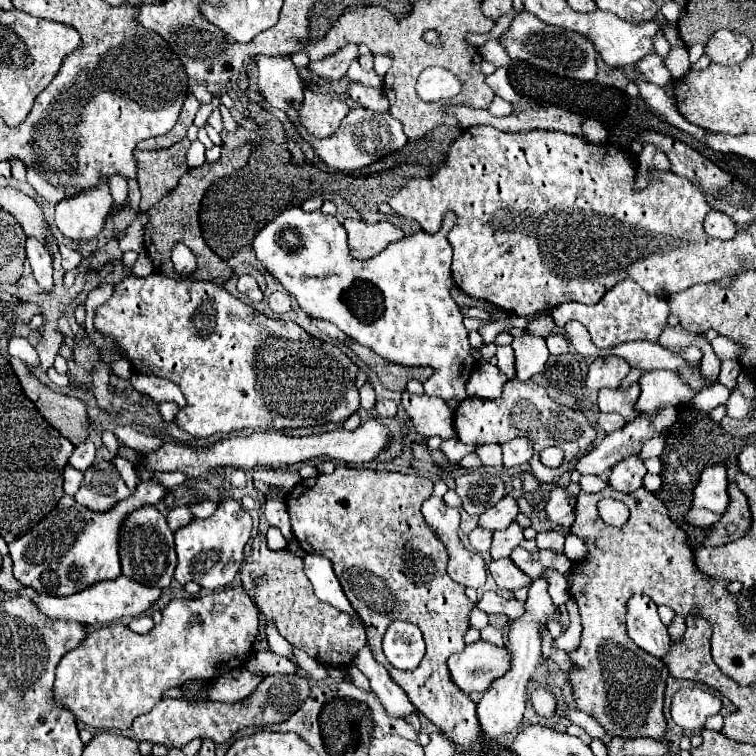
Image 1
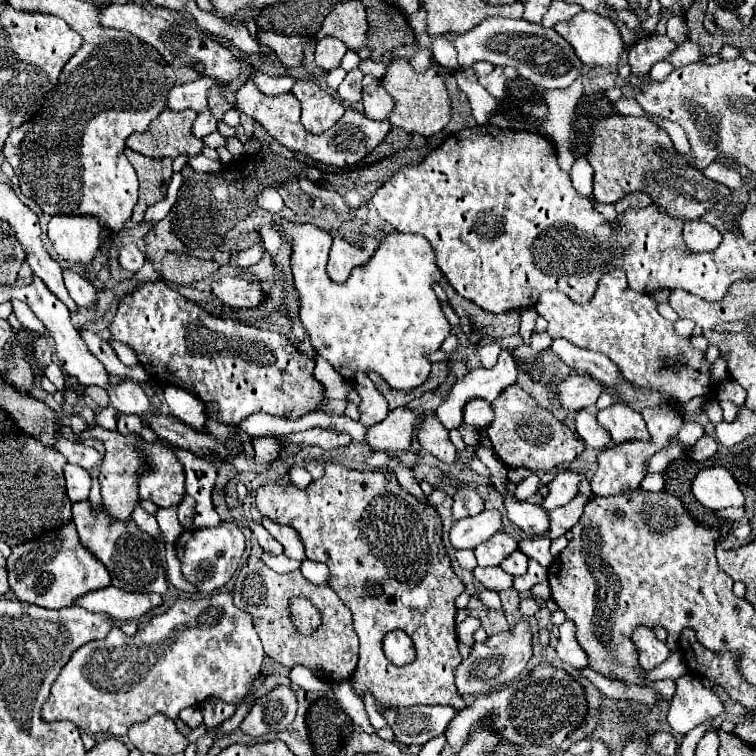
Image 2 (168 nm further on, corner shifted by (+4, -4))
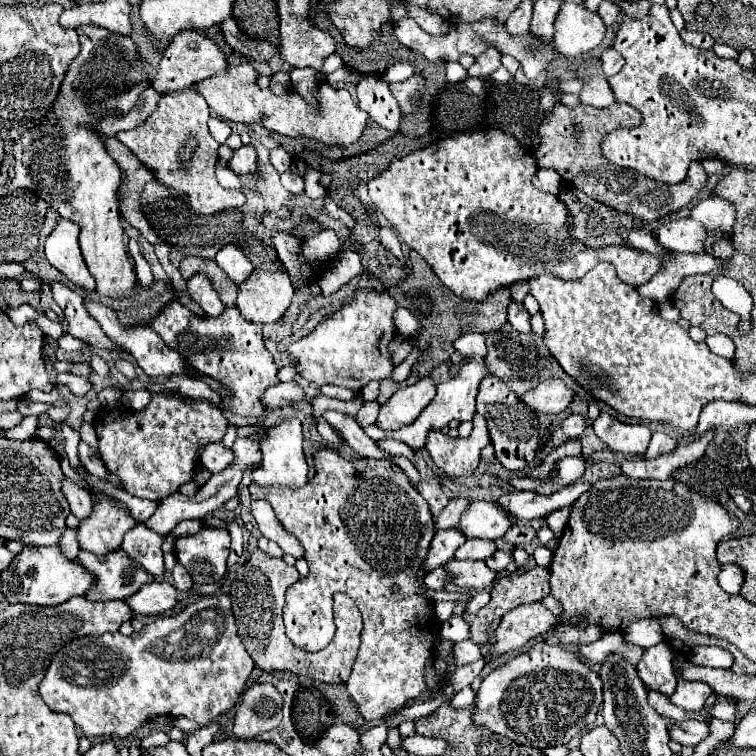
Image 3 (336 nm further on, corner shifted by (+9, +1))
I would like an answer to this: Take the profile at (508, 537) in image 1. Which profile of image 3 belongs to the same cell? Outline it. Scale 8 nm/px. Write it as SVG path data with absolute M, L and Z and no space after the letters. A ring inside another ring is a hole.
M466 540L454 554L456 560L488 560L496 552L494 540Z

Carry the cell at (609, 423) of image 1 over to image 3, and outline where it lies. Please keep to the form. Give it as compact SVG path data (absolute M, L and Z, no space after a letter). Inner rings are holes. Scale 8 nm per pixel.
M570 414L570 416L562 422L564 434L570 436L570 438L574 438L574 440L584 438L586 428L588 428L588 420L586 420L582 414Z

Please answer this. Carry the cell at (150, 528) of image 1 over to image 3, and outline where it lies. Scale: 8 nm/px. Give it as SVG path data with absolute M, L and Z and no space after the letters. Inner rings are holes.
M122 548L98 558L102 562L96 562L96 554L92 552L80 550L78 554L80 564L84 564L96 576L96 582L86 594L90 600L122 600L138 592L140 586L154 582L154 576L124 554Z

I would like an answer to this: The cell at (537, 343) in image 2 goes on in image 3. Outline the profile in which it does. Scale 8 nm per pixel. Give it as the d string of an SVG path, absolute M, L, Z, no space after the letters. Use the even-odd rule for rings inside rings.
M512 302L508 306L508 322L518 330L518 332L528 332L532 334L532 326L530 326L530 314L524 308L524 304L516 304Z

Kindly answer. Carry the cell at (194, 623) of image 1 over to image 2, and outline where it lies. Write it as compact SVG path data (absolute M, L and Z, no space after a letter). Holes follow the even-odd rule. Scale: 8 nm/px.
M217 593L213 599L179 601L167 613L153 617L153 623L131 637L119 627L113 627L107 639L79 647L55 679L51 695L43 705L43 717L47 721L73 721L79 729L89 733L125 737L131 725L143 723L155 713L177 719L181 709L199 707L209 697L239 705L261 673L263 657L265 653L251 617L235 607L231 593Z

